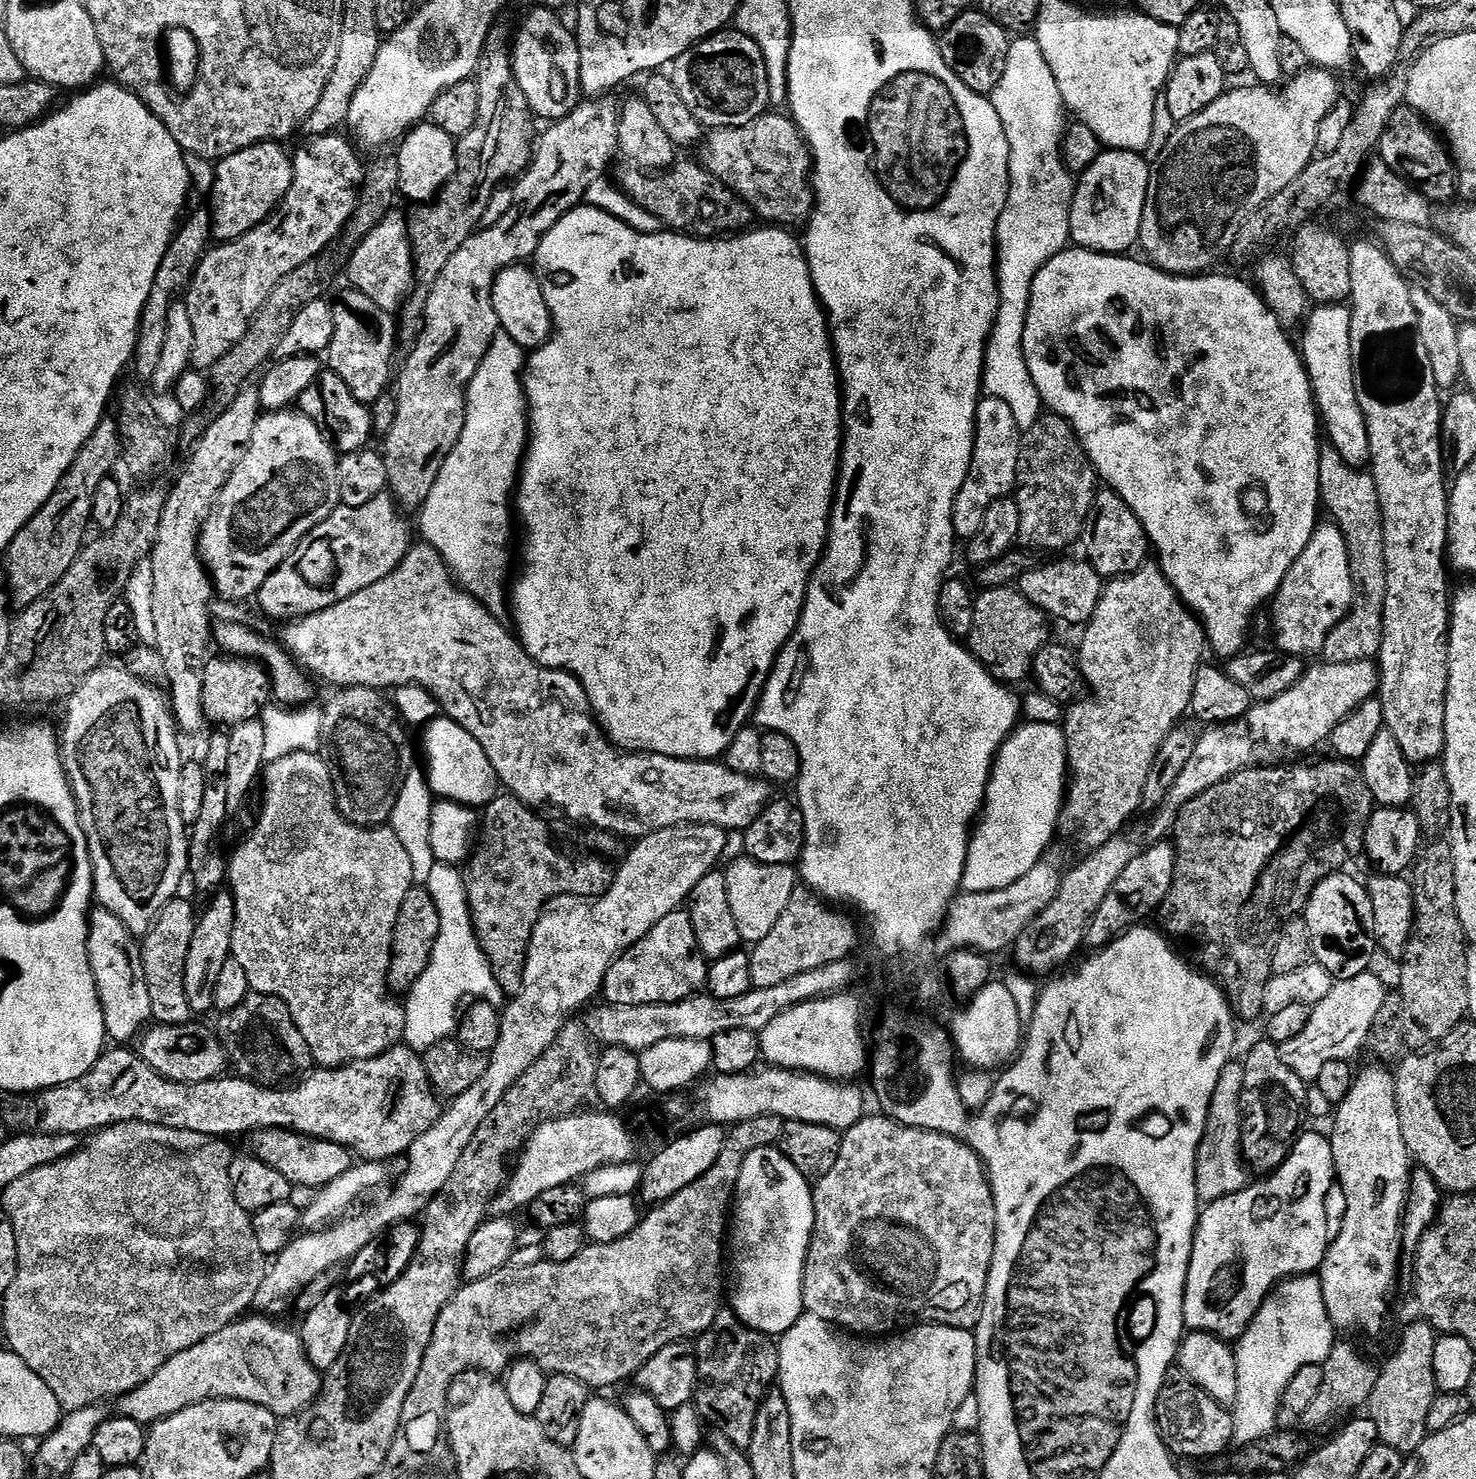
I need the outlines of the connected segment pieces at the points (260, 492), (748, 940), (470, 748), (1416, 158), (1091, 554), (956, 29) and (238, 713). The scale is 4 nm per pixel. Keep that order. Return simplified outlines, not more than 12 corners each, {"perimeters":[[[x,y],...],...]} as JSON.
{"perimeters":[[[265,411],[200,529],[215,595],[253,599],[341,507],[338,453]],[[791,864],[726,868],[730,910],[755,946],[798,891]],[[438,716],[425,725],[433,795],[484,807],[500,783],[478,740]],[[1394,112],[1379,157],[1424,189],[1458,188],[1451,153],[1424,117]],[[1111,490],[1097,491],[1083,544],[1102,578],[1150,560],[1138,514]],[[984,11],[939,37],[946,66],[970,90],[1002,82],[1010,32]],[[220,654],[202,674],[205,721],[235,726],[274,700],[268,670]]]}

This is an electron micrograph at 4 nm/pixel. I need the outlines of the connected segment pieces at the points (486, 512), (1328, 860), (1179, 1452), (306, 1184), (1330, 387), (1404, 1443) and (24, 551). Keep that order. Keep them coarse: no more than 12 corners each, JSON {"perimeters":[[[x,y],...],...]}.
{"perimeters":[[[497,332],[419,509],[423,543],[506,608],[526,352]],[[1355,763],[1253,766],[1186,802],[1158,910],[1237,1013],[1364,850]],[[1191,1382],[1156,1403],[1173,1457],[1204,1460],[1228,1448],[1232,1412]],[[281,1128],[249,1132],[247,1155],[297,1189],[354,1167],[333,1140]],[[1351,307],[1307,313],[1302,355],[1327,443],[1372,455],[1358,406]],[[1417,1320],[1371,1392],[1379,1441],[1416,1452],[1438,1395],[1438,1334]],[[105,418],[3,552],[11,607],[74,566],[94,490],[121,459]]]}

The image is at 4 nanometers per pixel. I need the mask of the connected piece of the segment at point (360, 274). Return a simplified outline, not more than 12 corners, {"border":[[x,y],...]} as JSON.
{"border":[[393,210],[350,255],[348,280],[396,314],[414,288],[408,222]]}

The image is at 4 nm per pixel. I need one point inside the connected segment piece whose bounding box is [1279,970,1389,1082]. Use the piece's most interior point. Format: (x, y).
(1338, 1026)

